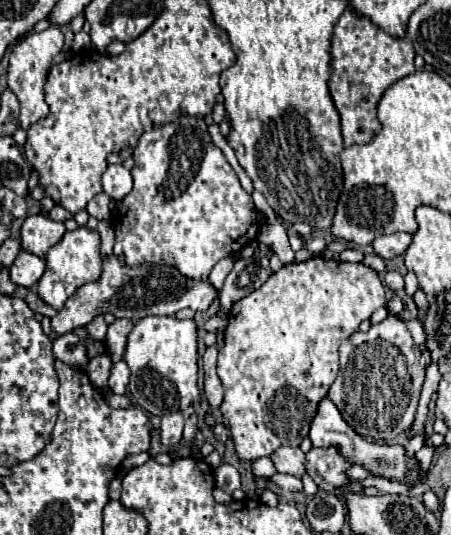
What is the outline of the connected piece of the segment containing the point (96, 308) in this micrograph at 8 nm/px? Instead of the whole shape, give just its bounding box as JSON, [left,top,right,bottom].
[51,254,219,336]

